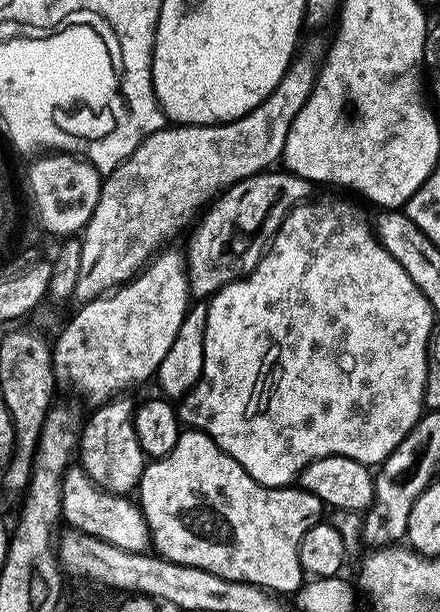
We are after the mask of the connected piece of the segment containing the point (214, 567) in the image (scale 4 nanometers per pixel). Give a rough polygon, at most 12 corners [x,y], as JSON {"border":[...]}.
{"border":[[204,431],[152,458],[137,502],[164,559],[303,586],[325,504],[266,487]]}

